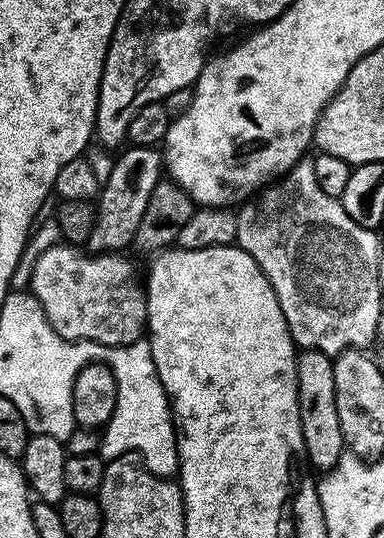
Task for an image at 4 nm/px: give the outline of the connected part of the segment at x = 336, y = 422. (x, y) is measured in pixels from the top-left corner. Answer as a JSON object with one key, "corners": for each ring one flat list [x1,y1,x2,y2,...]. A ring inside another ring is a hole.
{"corners":[[299,350,295,360,295,371,299,389,301,432,305,440,307,461,316,471,326,472,338,464,345,452,341,420,337,417,337,392,333,388,332,355,320,350]]}

